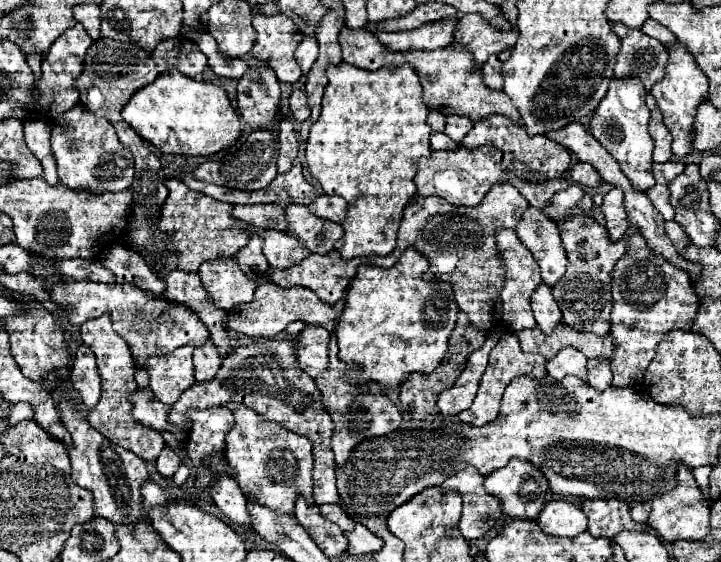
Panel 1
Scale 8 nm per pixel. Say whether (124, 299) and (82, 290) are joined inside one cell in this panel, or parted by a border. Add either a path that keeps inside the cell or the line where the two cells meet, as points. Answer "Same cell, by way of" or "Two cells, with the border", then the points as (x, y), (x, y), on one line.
Same cell, by way of (100, 291)

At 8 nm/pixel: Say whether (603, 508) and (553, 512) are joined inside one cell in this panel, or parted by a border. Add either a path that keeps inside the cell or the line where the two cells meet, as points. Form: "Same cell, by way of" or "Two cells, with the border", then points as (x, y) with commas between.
Two cells, with the border (579, 505), (580, 509), (584, 511), (586, 517), (588, 518), (587, 530)

